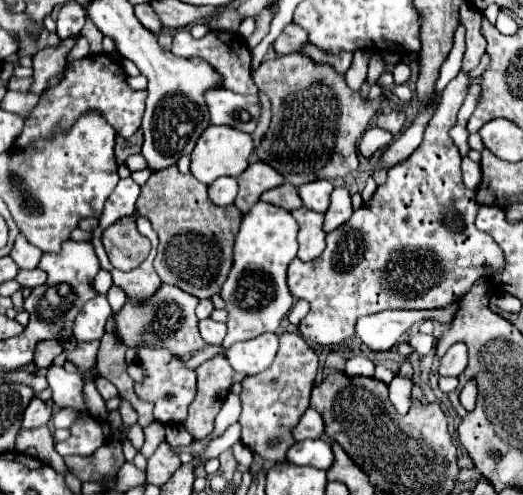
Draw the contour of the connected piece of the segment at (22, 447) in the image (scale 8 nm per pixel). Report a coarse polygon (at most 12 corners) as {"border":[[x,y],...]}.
{"border":[[48,427],[22,429],[16,451],[36,449],[38,459],[66,473]]}

